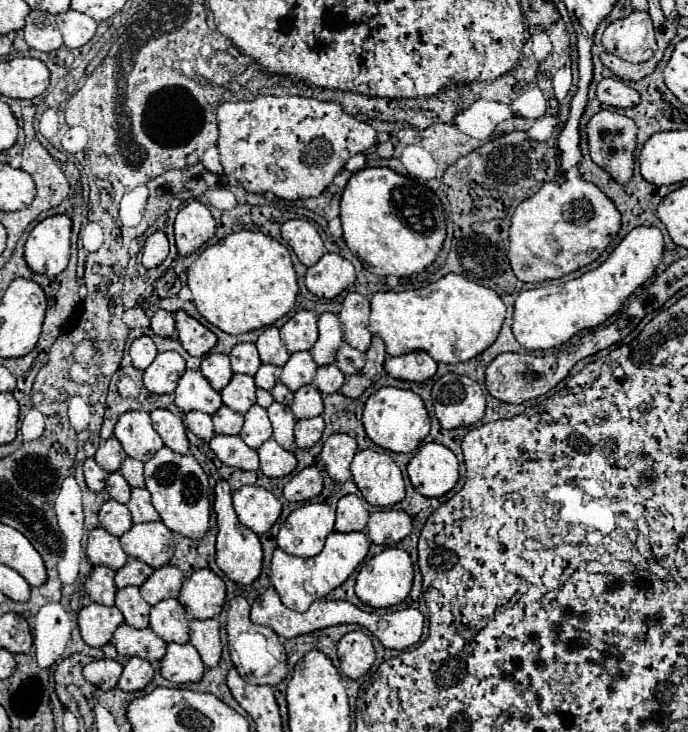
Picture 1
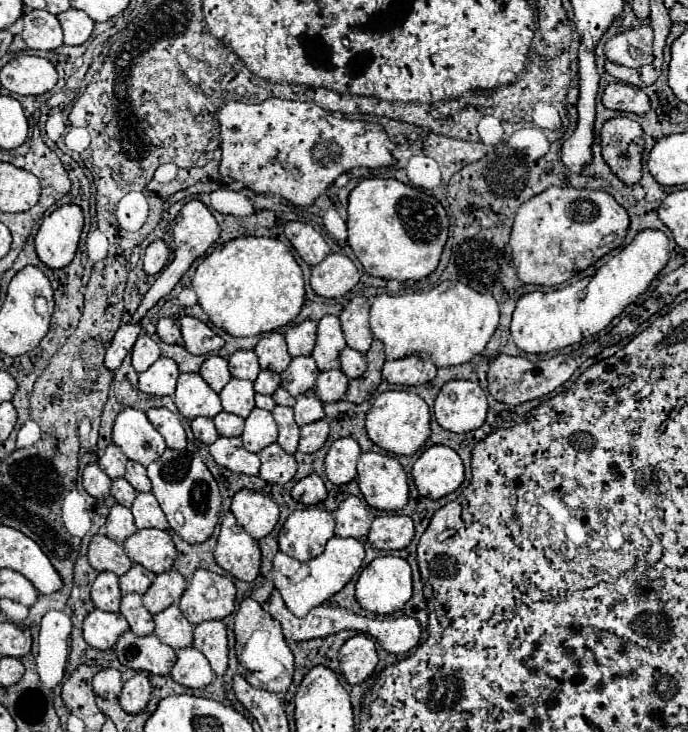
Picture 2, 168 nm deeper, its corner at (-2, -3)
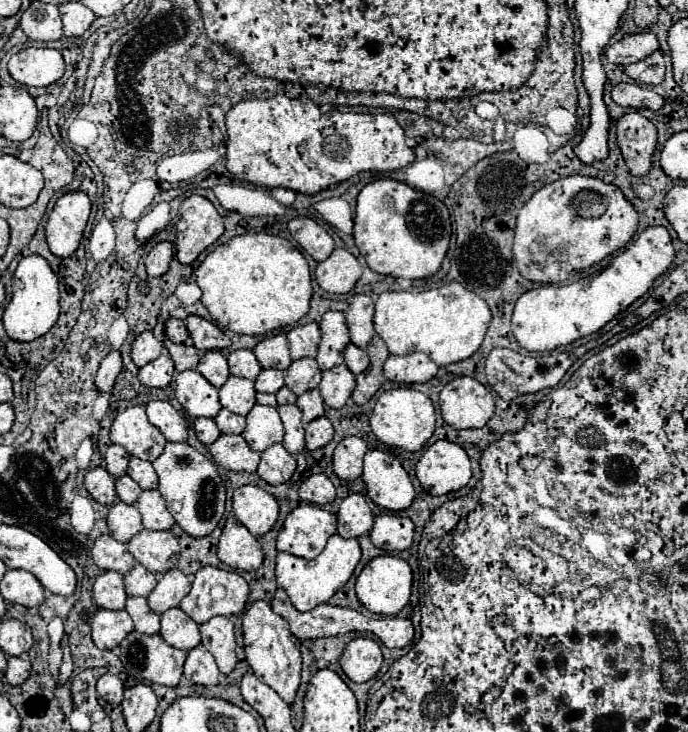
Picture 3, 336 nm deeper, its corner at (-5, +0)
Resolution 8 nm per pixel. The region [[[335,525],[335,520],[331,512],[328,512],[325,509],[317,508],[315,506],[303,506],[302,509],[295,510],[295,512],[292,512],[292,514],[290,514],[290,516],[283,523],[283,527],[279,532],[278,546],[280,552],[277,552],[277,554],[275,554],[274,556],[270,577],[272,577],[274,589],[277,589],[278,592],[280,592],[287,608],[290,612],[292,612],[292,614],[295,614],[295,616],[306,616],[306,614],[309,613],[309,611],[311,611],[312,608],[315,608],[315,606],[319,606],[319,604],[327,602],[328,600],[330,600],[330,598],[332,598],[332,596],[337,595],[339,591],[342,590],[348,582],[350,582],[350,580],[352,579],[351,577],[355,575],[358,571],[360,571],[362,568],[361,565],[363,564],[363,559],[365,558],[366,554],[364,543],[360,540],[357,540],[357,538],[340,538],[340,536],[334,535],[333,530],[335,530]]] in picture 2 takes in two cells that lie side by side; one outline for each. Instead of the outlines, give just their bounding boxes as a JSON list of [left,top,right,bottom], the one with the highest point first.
[[278,506,335,562],[270,535,365,617]]

